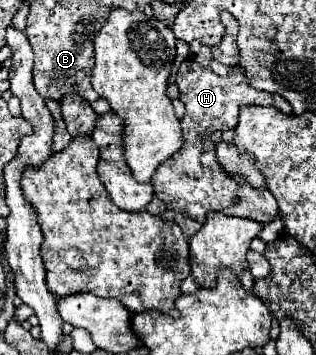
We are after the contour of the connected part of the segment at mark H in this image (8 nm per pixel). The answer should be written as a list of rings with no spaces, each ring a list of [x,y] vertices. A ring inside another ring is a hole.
[[[185,59],[181,63],[177,73],[177,87],[181,93],[179,99],[185,103],[187,109],[185,117],[181,119],[185,143],[153,173],[151,183],[155,187],[155,195],[167,205],[167,209],[185,213],[187,217],[199,223],[205,221],[205,215],[209,211],[245,217],[259,223],[273,221],[273,217],[279,211],[273,195],[265,189],[253,189],[245,179],[241,177],[233,179],[227,171],[223,171],[223,167],[217,163],[215,157],[215,145],[211,141],[211,133],[235,129],[239,119],[239,105],[271,106],[291,115],[293,110],[289,102],[276,93],[258,91],[249,87],[249,80],[243,77],[243,71],[239,67],[233,67],[233,71],[227,77],[219,77],[209,67],[197,65],[193,59]]]

